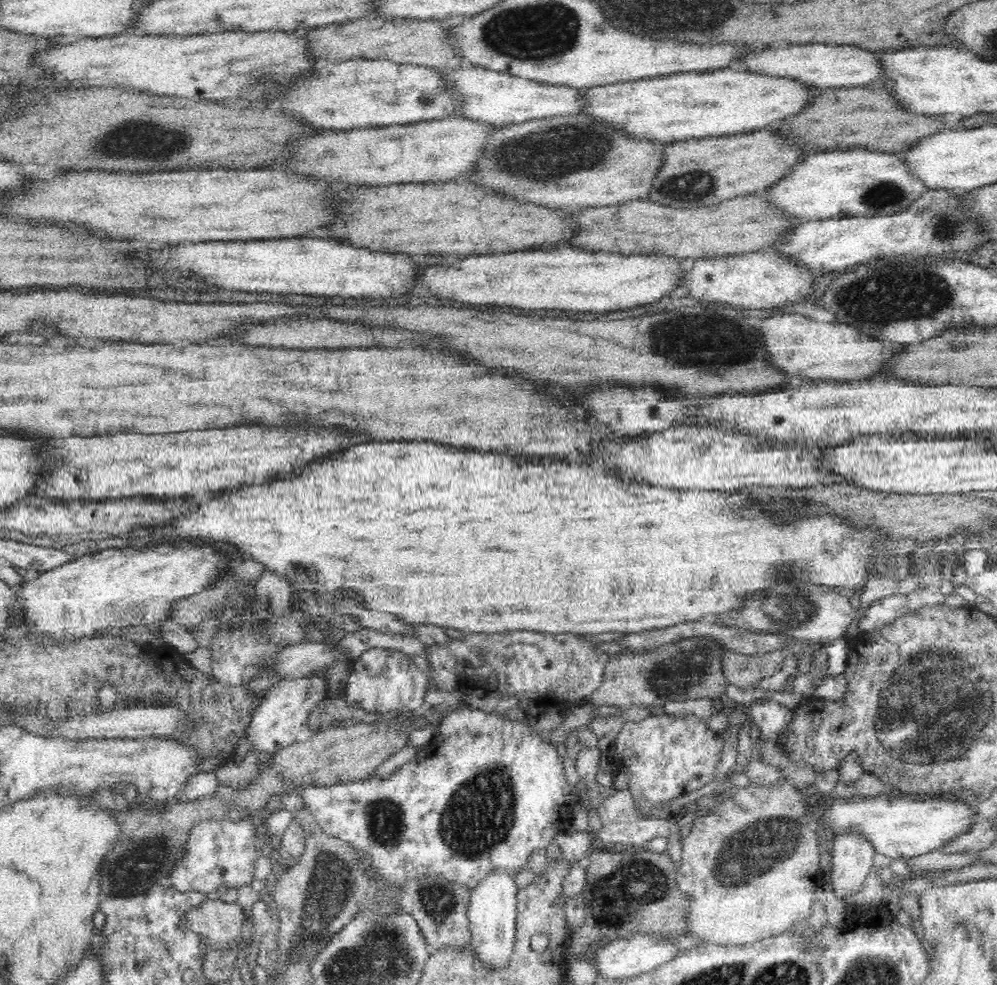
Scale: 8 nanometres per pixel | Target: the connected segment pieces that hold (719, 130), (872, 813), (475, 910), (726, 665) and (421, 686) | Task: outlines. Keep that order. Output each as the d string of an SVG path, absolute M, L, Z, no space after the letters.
M730 68L706 72L708 74L669 74L588 88L590 105L584 113L610 122L615 128L623 127L640 138L672 143L686 138L727 137L774 127L778 122L798 117L819 97L818 87L800 82L791 75Z
M883 794L868 798L856 796L849 801L827 797L825 800L829 801L827 825L834 838L850 828L859 828L859 832L863 832L874 844L876 853L891 859L908 860L929 852L940 852L947 842L971 832L978 816L973 810L974 806L954 794L910 799L890 798Z
M494 867L471 890L467 912L471 930L471 948L483 962L494 967L502 967L512 954L516 938L518 886L511 871Z
M724 651L722 654L722 673L730 684L740 688L757 686L763 678L780 672L784 668L784 658L764 658L759 656L739 655L733 651Z
M376 647L363 652L352 664L344 698L348 704L364 710L364 717L420 711L423 708L424 694L430 685L429 678L420 671L409 655L401 650Z

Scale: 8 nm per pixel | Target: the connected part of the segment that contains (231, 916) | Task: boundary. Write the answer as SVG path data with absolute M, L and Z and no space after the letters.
M220 897L217 900L208 899L199 909L192 909L182 925L202 934L210 950L228 949L234 947L248 919L237 902L228 897Z

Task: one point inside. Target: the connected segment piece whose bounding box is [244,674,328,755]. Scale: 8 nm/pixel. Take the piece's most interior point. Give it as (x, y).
(279, 721)

